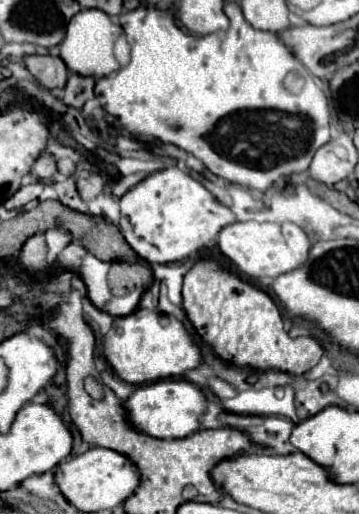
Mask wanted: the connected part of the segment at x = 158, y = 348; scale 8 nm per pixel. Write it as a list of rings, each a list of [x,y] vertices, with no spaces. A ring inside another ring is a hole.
[[[137,309],[125,317],[115,317],[111,329],[103,337],[103,357],[113,371],[131,385],[153,383],[167,377],[181,377],[185,371],[201,363],[201,353],[185,331],[183,323],[173,315]]]

